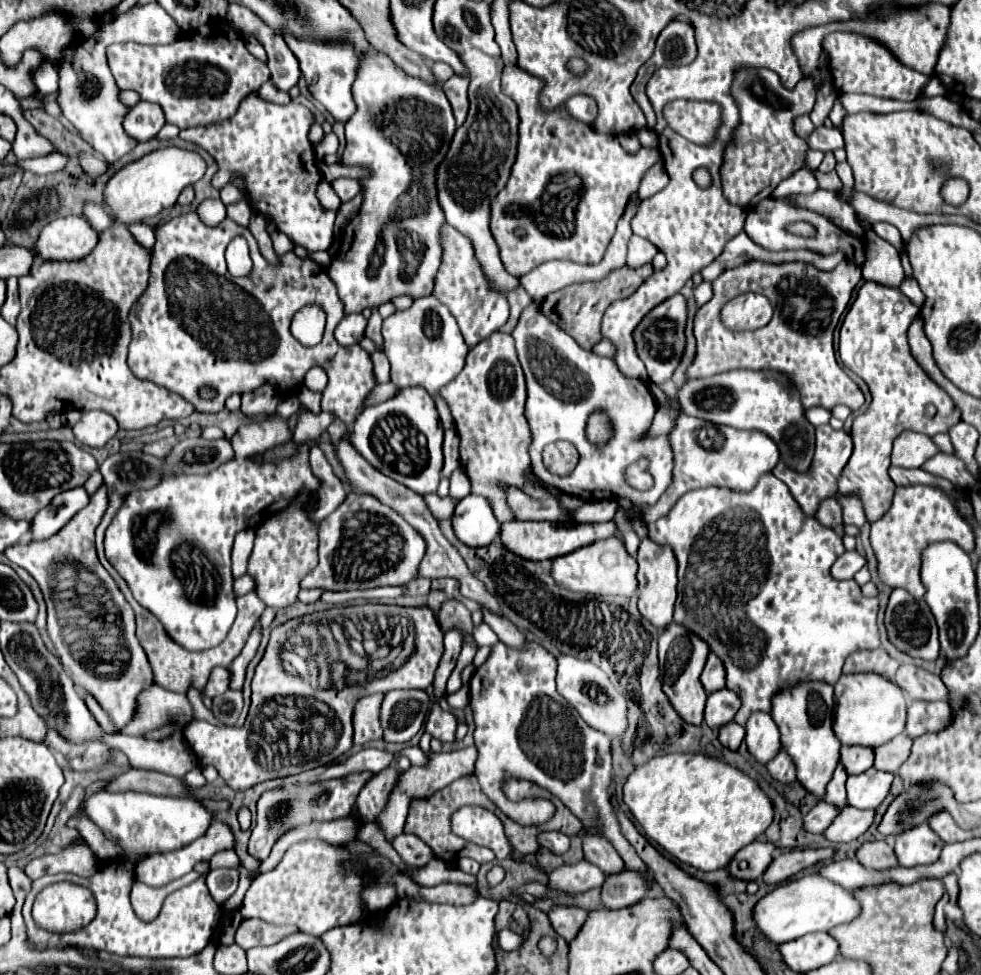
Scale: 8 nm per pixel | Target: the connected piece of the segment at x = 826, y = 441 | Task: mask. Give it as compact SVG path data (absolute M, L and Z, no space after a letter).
M829 424L825 426L819 426L817 428L817 444L815 444L815 456L813 456L813 466L809 468L807 474L801 474L801 472L795 472L795 470L789 470L785 464L777 464L773 468L773 474L787 484L791 496L795 498L795 502L799 502L801 510L807 514L807 516L815 516L821 500L825 498L833 498L837 494L837 480L851 456L851 450L853 450L853 444L851 444L851 436L843 430L833 430Z

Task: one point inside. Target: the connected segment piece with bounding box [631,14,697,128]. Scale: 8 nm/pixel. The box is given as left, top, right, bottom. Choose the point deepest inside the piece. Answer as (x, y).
(676, 46)

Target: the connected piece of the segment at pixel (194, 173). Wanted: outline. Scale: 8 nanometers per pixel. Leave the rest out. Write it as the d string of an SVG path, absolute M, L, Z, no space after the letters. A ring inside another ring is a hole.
M179 146L159 148L127 164L109 180L105 188L105 204L113 212L115 222L119 224L135 224L145 218L153 218L161 210L171 208L177 202L183 188L193 186L197 180L201 180L205 170L207 170L205 160L193 150L183 150ZM141 164L149 164L149 166L141 166Z

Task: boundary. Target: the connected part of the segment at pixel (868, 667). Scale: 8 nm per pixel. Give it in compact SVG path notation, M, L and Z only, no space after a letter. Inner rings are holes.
M877 648L877 650L859 650L859 652L853 652L845 660L843 672L845 674L853 674L853 672L877 672L877 674L883 674L887 678L893 678L895 672L897 672L897 668L899 668L899 664L883 648Z

